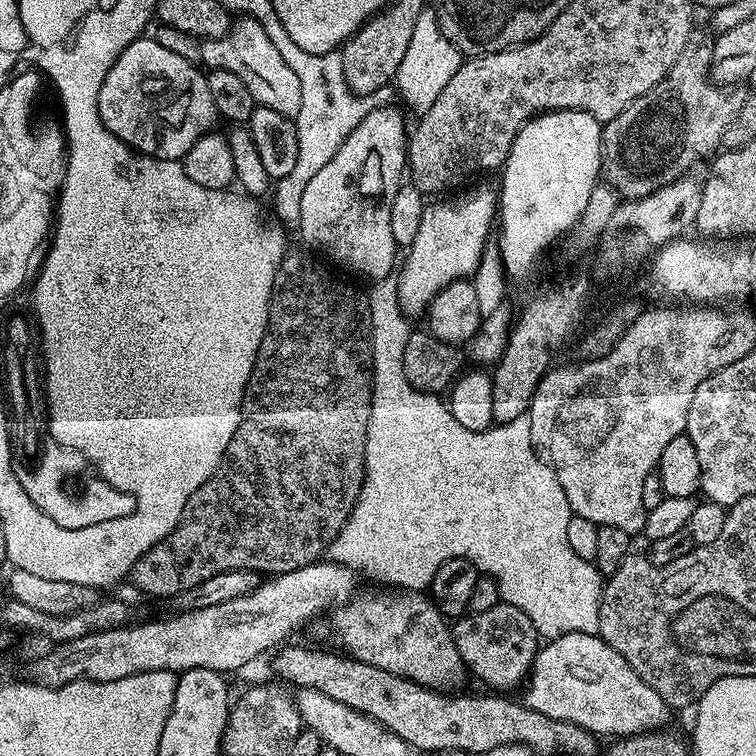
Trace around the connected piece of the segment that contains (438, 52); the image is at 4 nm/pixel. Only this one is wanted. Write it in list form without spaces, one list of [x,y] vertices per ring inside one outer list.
[[[426,6],[418,16],[418,23],[414,26],[413,37],[410,38],[409,49],[399,66],[395,85],[397,93],[401,94],[407,106],[416,116],[425,114],[432,106],[438,94],[442,92],[450,78],[463,64],[464,58],[460,49],[449,42],[436,24],[435,9]]]

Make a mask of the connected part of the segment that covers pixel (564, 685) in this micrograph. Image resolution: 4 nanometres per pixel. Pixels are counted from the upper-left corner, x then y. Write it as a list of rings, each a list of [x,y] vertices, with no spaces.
[[[571,632],[551,637],[548,644],[539,649],[523,685],[523,703],[529,708],[538,710],[538,714],[546,714],[546,718],[554,718],[558,722],[570,722],[574,726],[582,726],[597,738],[623,738],[637,736],[643,732],[655,732],[663,729],[670,715],[668,704],[638,674],[634,674],[634,666],[614,650],[600,635],[591,636],[581,632]]]

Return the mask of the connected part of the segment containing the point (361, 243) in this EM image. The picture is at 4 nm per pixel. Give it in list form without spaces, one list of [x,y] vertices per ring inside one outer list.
[[[377,106],[368,112],[350,130],[330,162],[310,179],[302,195],[298,232],[304,235],[303,243],[317,253],[325,252],[350,271],[369,276],[372,282],[389,279],[398,264],[398,245],[390,230],[390,206],[394,206],[394,194],[406,172],[409,133],[404,132],[403,114],[392,107]]]

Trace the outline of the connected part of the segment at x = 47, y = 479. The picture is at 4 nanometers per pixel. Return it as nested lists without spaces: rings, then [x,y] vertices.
[[[47,458],[36,468],[29,468],[23,473],[26,494],[36,505],[58,526],[66,526],[70,530],[82,530],[86,526],[105,524],[128,516],[136,508],[136,502],[130,494],[110,486],[106,478],[102,478],[94,466],[89,466],[67,458]]]

